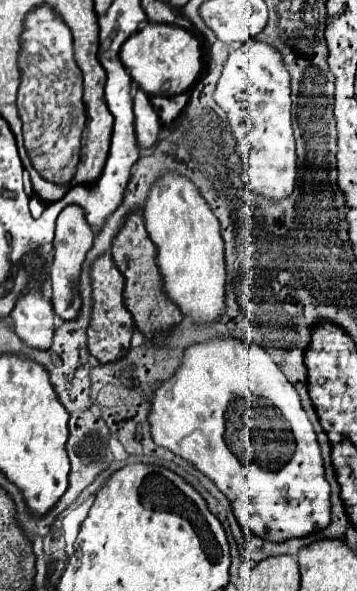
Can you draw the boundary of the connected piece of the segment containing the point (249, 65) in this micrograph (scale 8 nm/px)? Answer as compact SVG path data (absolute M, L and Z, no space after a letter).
M249 39L233 51L217 81L213 99L227 113L227 123L243 161L245 191L255 197L281 201L293 193L297 175L295 137L291 129L291 89L281 53L267 43Z

